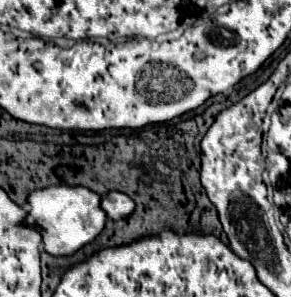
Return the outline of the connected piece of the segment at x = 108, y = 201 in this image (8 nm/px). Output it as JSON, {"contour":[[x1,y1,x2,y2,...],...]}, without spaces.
{"contour":[[110,191,108,195,102,197,102,209,106,211,108,219,118,221,118,219,126,219,134,213,134,201,120,191]]}

